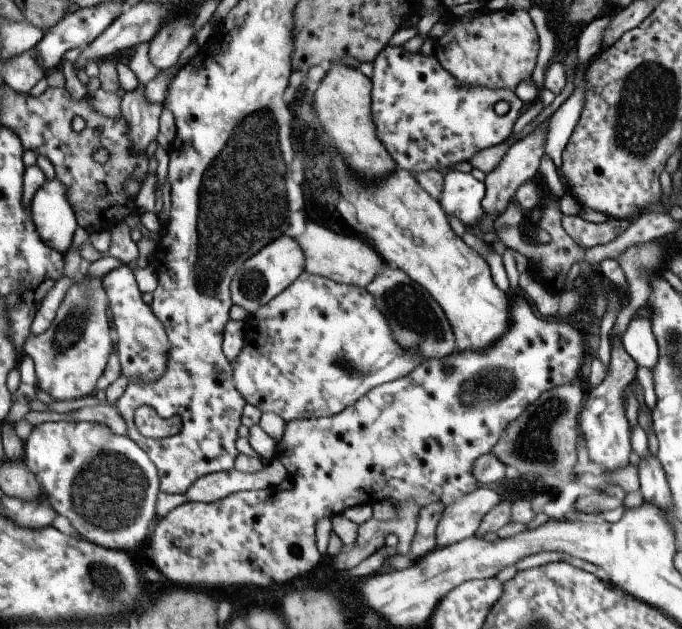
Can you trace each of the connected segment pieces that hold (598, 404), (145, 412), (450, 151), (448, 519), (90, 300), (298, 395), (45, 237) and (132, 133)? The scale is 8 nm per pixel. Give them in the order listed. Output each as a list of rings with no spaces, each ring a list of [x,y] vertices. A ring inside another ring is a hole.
[[[615,338],[610,342],[611,358],[607,364],[607,374],[598,386],[595,386],[587,396],[577,426],[580,436],[585,441],[587,460],[605,468],[605,472],[611,473],[624,468],[629,464],[630,431],[624,416],[623,390],[627,390],[627,384],[635,379],[635,362],[627,355],[621,346],[621,338]]]
[[[147,406],[138,407],[132,418],[135,429],[143,437],[165,439],[174,436],[180,428],[179,419],[160,418],[153,408]]]
[[[386,45],[371,64],[371,117],[375,124],[377,140],[383,144],[396,167],[409,173],[437,170],[445,175],[455,164],[468,162],[477,152],[504,142],[525,107],[509,89],[493,90],[469,84],[459,86],[455,78],[441,68],[433,55],[423,56],[418,52],[405,52],[402,46]],[[499,101],[507,102],[509,105],[509,110],[502,116],[493,111],[493,106]]]
[[[476,489],[445,506],[435,527],[436,547],[443,548],[473,537],[477,526],[501,498],[489,489]]]
[[[84,263],[81,271],[81,280],[72,280],[71,286],[67,288],[49,328],[39,336],[28,335],[20,347],[21,353],[29,356],[33,362],[36,387],[55,401],[78,400],[93,395],[97,379],[105,368],[109,354],[112,353],[113,345],[110,337],[113,331],[109,327],[108,299],[101,279],[91,279],[84,275],[85,265]]]
[[[306,272],[299,274],[282,292],[279,292],[270,302],[261,306],[255,313],[251,313],[250,317],[247,317],[246,321],[243,322],[245,327],[243,347],[239,356],[231,362],[232,380],[235,390],[243,396],[246,404],[255,406],[262,414],[275,414],[285,422],[325,416],[329,417],[338,414],[343,408],[355,404],[371,388],[402,378],[405,374],[409,374],[413,368],[417,368],[423,361],[421,354],[417,350],[403,350],[393,340],[393,334],[391,334],[391,330],[389,330],[383,314],[375,308],[373,296],[367,290],[363,290],[363,288],[357,286],[335,283],[327,278],[323,278],[323,276],[313,276]]]
[[[51,178],[45,180],[31,198],[30,214],[39,237],[57,252],[65,253],[72,244],[77,226],[67,202],[65,186]]]
[[[139,83],[135,90],[125,92],[119,105],[133,152],[145,152],[148,144],[156,138],[158,119],[163,109],[163,103],[149,104],[141,90],[143,85]]]

